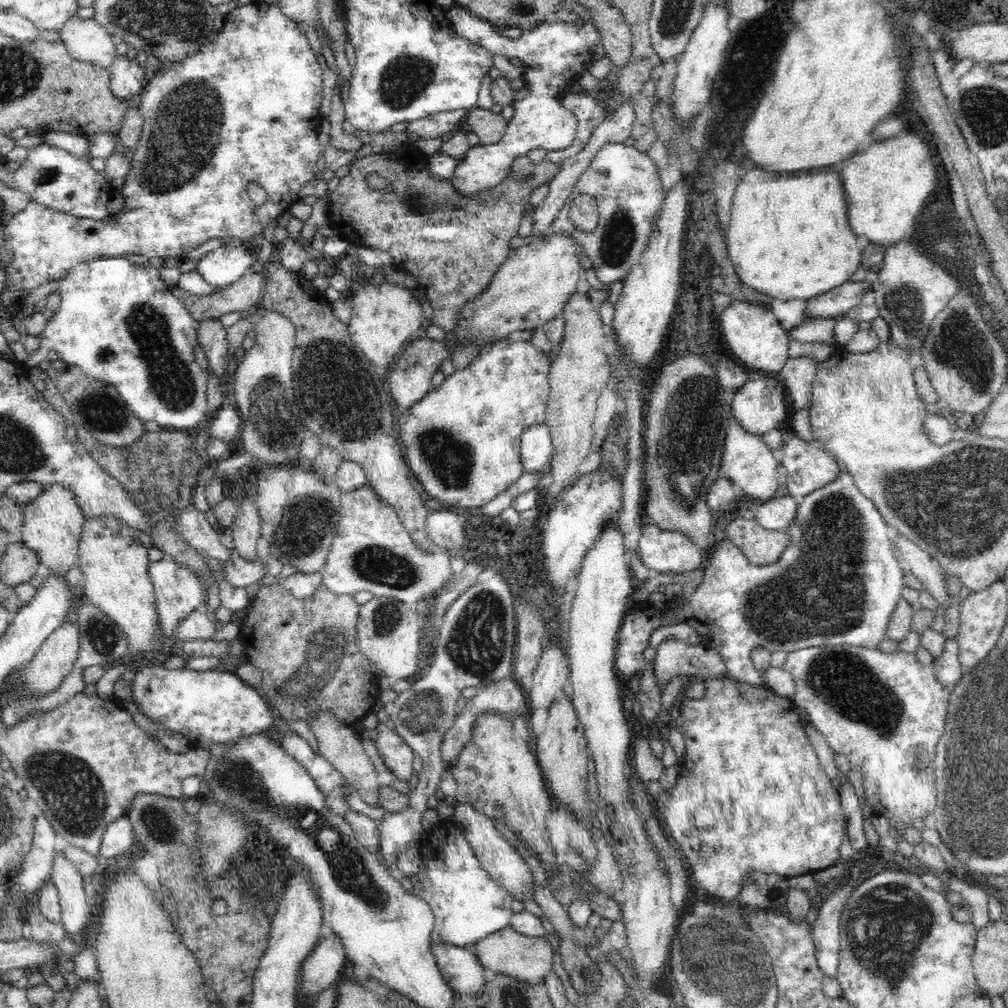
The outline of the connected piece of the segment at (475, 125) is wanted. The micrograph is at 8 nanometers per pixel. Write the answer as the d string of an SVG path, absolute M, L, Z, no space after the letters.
M477 106L469 111L462 124L465 131L475 132L478 135L478 144L495 145L502 140L508 121L501 113Z

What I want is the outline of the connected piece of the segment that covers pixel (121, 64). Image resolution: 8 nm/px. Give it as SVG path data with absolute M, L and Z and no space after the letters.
M118 55L113 60L112 70L110 74L111 90L113 94L120 98L128 98L134 100L130 106L133 106L144 90L144 70L142 66L134 60L129 60L126 55Z

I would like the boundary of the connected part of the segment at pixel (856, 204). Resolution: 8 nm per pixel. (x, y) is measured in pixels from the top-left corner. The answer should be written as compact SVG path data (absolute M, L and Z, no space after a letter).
M902 132L900 136L874 141L862 154L841 162L839 169L852 231L886 248L908 238L920 212L932 203L940 186L934 152L920 132Z

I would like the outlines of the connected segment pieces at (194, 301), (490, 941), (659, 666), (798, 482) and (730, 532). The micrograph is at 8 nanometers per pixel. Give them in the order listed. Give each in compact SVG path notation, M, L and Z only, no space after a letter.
M255 262L239 279L230 283L230 286L216 290L210 296L187 294L180 290L177 290L177 295L196 324L206 319L219 319L224 314L254 307L254 304L260 307L265 289L264 270L262 262Z
M510 925L486 935L474 944L466 945L466 950L472 951L478 963L498 975L512 976L519 982L537 984L545 982L546 976L553 970L554 950L542 937L528 937L516 932Z
M667 639L656 649L651 661L655 666L656 679L663 693L665 684L678 675L690 675L693 679L724 678L727 668L723 658L708 645L690 645L676 639Z
M796 435L786 436L779 449L783 454L780 464L787 472L786 490L794 499L824 488L840 474L839 465L829 452L816 449Z
M739 516L728 524L726 539L732 540L745 558L756 566L766 566L778 562L784 548L791 542L786 531L767 530L756 520Z

